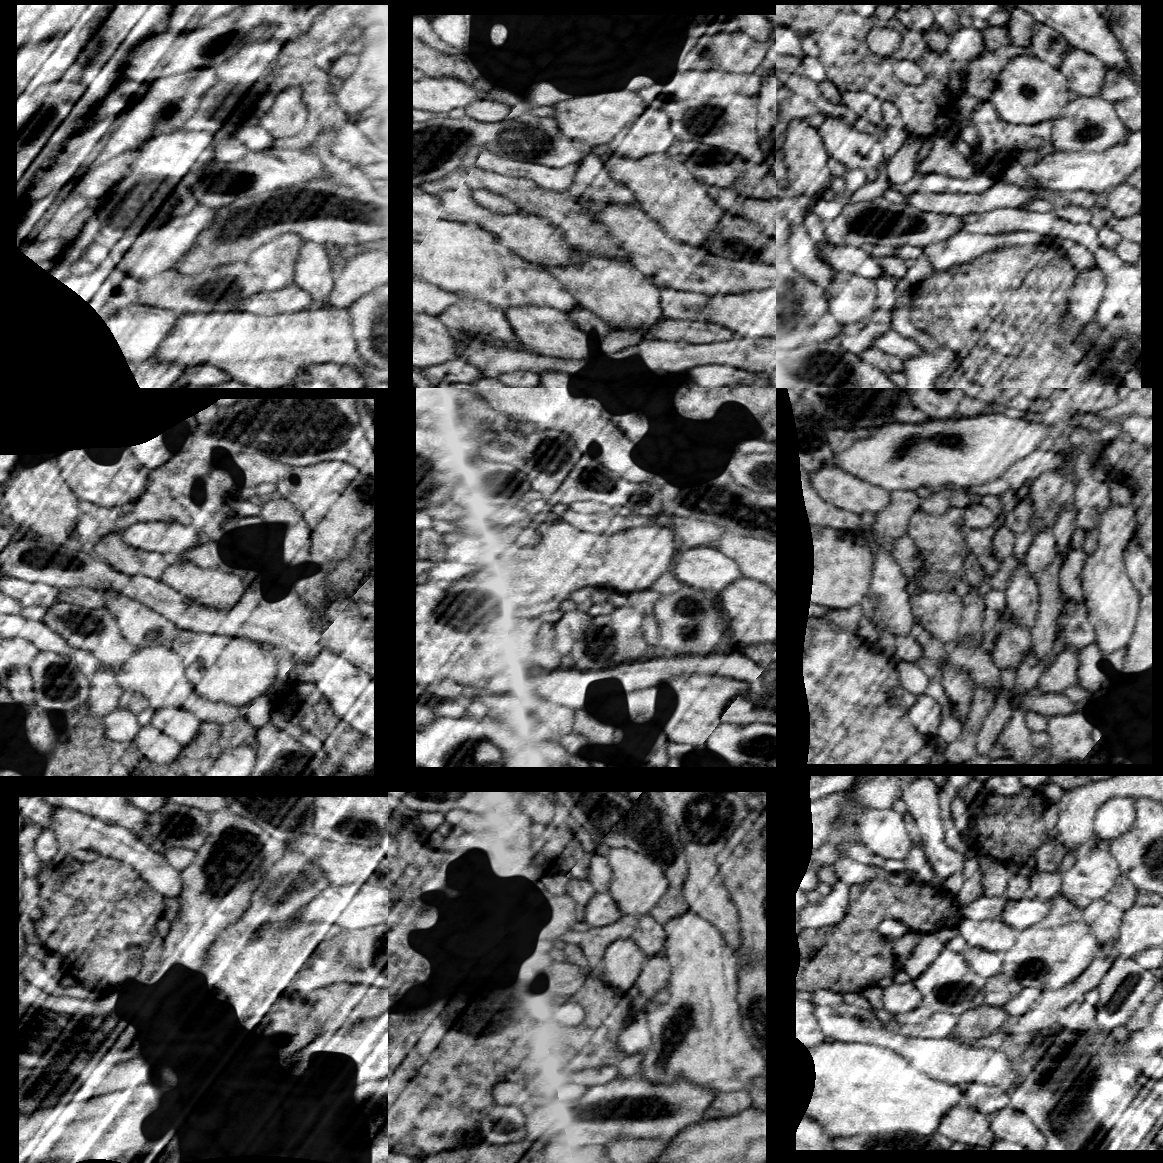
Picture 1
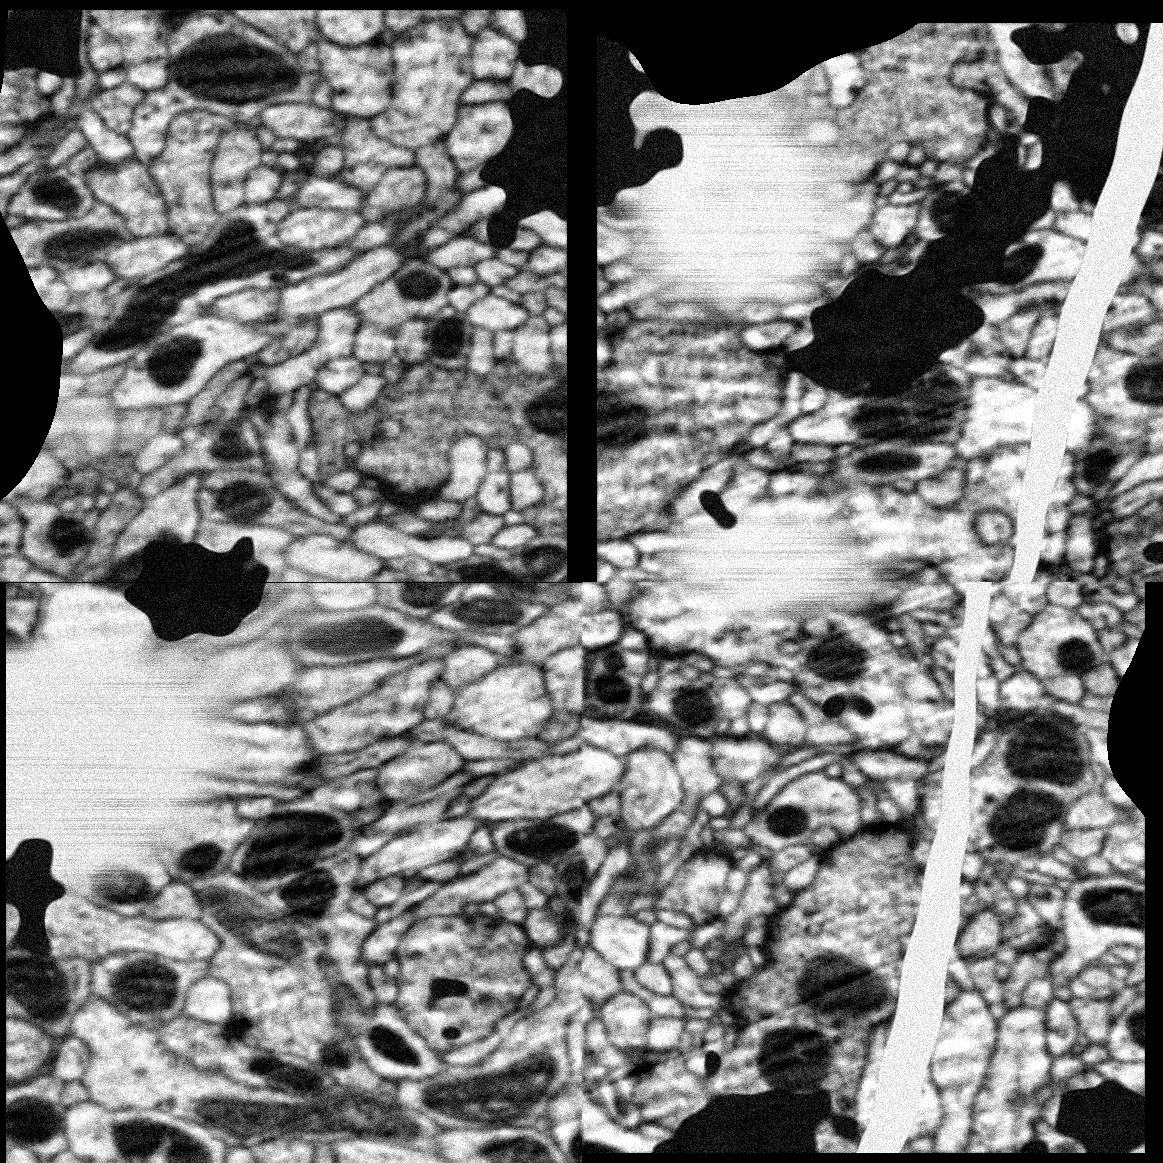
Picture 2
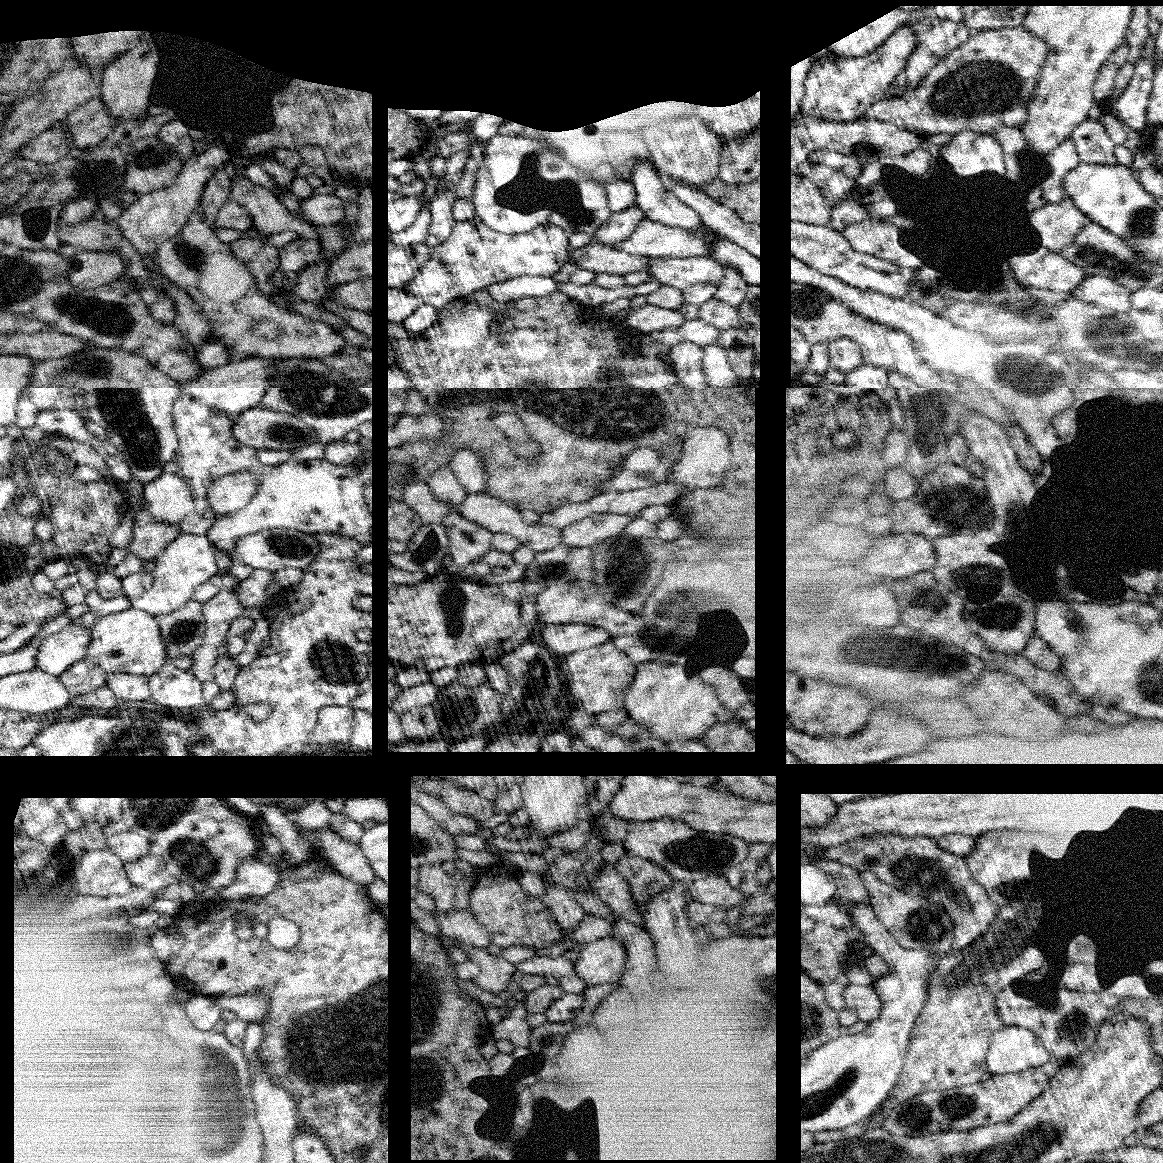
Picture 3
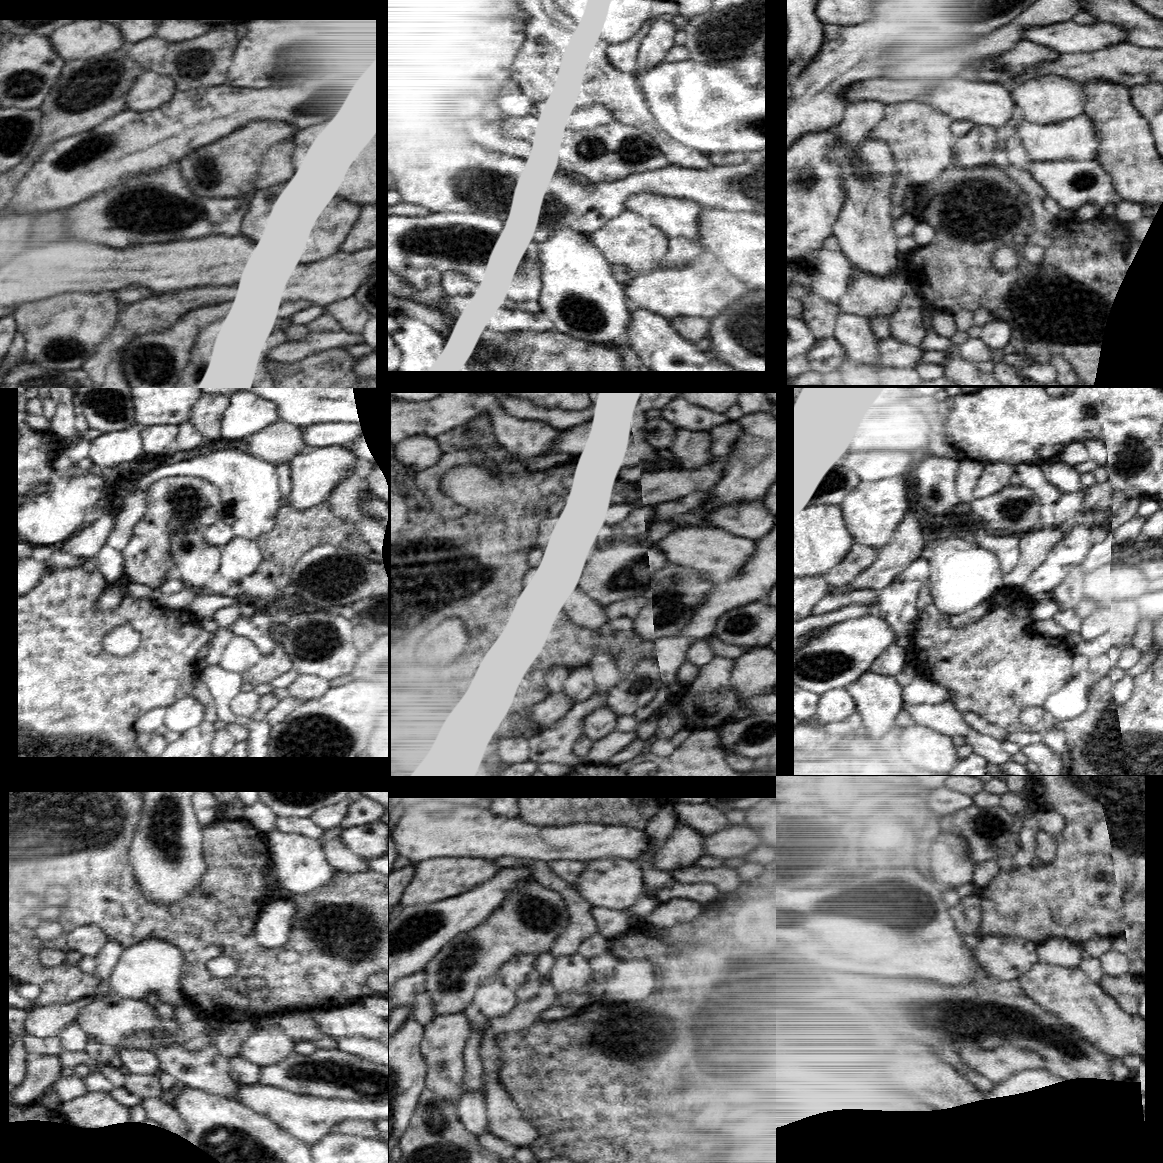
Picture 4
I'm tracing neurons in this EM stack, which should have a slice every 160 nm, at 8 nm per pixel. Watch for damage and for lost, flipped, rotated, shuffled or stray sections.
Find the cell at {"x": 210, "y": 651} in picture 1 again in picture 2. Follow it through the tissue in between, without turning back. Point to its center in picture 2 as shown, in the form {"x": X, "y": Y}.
{"x": 254, "y": 306}

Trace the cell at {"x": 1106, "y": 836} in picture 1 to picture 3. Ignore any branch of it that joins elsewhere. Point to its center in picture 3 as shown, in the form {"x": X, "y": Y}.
{"x": 228, "y": 495}

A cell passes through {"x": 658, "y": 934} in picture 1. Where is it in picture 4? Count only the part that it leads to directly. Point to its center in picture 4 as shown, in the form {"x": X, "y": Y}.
{"x": 950, "y": 866}

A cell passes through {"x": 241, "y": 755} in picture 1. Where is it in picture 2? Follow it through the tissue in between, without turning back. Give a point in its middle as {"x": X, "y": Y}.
{"x": 296, "y": 416}

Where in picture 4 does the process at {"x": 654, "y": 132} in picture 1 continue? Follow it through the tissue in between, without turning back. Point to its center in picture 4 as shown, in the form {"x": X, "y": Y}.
{"x": 151, "y": 90}

